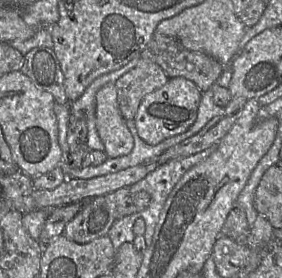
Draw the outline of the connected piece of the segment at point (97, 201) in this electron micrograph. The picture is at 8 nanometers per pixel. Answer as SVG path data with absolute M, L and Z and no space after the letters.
M124 187L87 200L75 217L65 225L62 235L78 244L107 235L116 220L117 207L129 195L129 188Z

